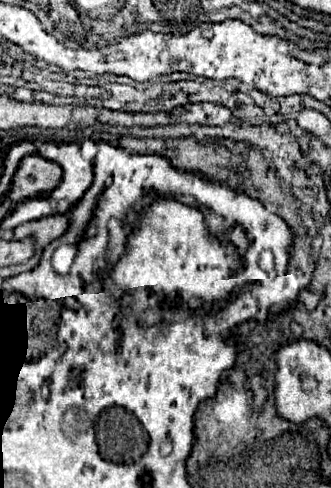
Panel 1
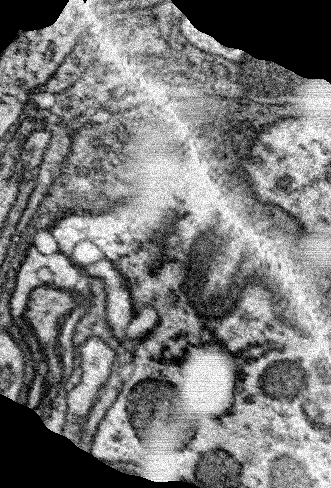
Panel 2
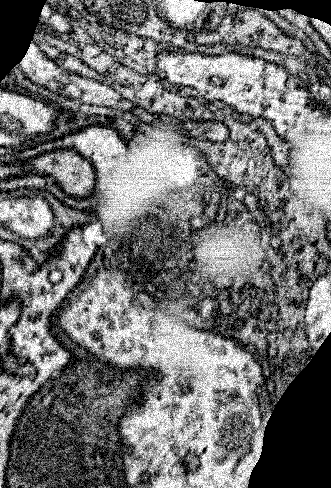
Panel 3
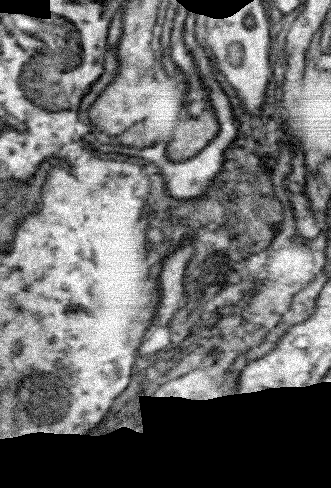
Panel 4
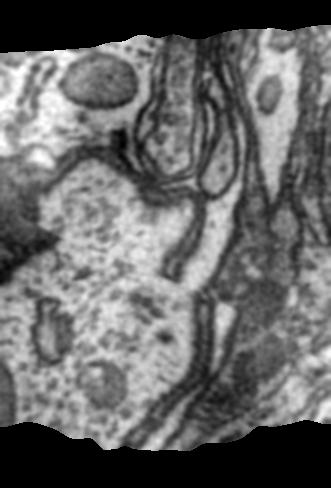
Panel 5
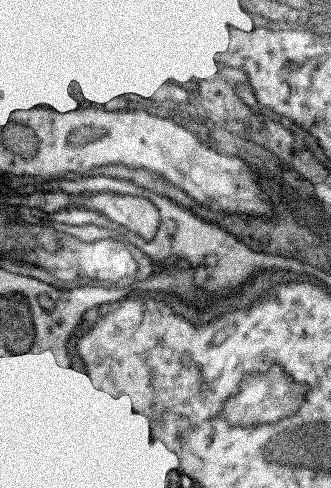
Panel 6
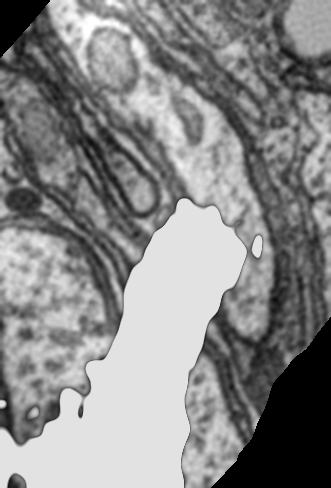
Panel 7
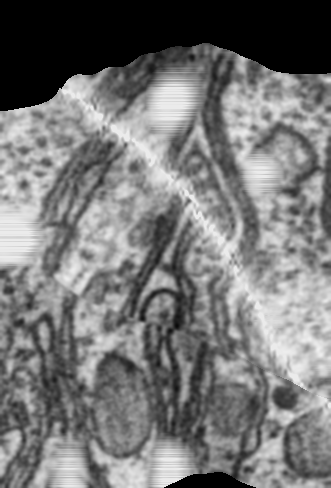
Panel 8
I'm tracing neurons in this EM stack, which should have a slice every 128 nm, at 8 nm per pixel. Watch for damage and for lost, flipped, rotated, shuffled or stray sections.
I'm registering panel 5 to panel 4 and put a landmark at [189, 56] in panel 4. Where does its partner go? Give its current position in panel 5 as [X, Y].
[225, 84]

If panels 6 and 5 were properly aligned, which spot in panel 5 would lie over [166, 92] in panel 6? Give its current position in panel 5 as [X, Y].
[313, 216]

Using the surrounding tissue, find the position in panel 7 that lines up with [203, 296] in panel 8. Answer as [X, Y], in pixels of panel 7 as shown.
[108, 236]

